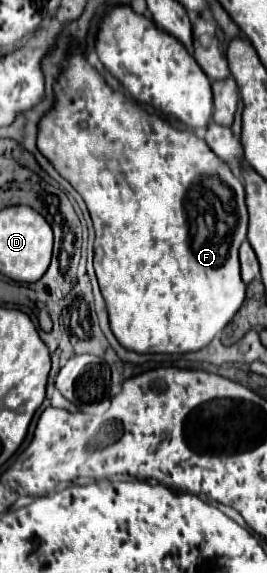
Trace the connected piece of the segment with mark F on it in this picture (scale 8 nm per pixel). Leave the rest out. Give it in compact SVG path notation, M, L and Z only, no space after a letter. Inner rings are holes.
M77 51L75 57L67 61L65 73L55 83L55 93L57 93L55 109L49 111L39 123L37 147L87 203L87 209L91 213L93 227L95 227L95 273L97 273L97 279L101 281L101 293L107 303L109 325L111 325L113 335L127 351L133 351L139 355L191 353L191 351L199 351L207 347L215 337L223 335L223 329L233 321L233 317L237 315L237 311L241 309L245 301L245 283L241 281L241 273L239 273L239 247L247 239L247 225L249 225L243 183L231 173L231 169L221 159L215 161L215 153L209 149L209 145L201 137L197 137L191 131L177 131L165 119L161 119L161 125L159 121L155 123L155 117L151 117L143 107L139 107L135 101L127 101L121 93L115 93L105 83L105 79L85 61L81 51Z

